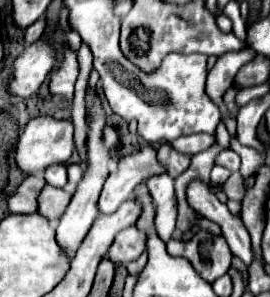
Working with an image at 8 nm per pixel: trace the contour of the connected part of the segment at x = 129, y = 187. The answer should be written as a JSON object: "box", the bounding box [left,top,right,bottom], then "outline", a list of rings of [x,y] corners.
{"box":[99,146,165,214],"outline":[[[141,146],[137,152],[123,156],[119,160],[119,166],[109,172],[109,178],[103,184],[103,190],[99,194],[99,212],[111,214],[115,212],[125,200],[131,198],[133,188],[139,182],[145,182],[151,174],[163,174],[165,170],[157,164],[155,150],[149,146]]]}

